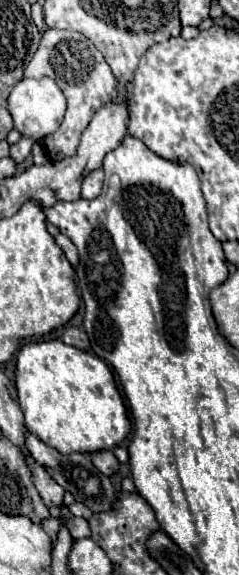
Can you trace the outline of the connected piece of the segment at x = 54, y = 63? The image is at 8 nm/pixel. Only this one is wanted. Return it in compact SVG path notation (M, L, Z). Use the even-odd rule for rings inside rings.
M54 28L46 30L42 34L40 46L38 46L34 58L30 60L30 64L24 70L24 76L26 78L42 78L42 76L54 78L68 100L68 110L64 114L60 128L54 134L48 134L44 138L44 146L50 154L50 158L54 158L54 160L62 160L62 158L76 154L80 136L82 136L84 128L90 124L96 110L100 106L112 102L118 92L118 88L116 88L118 80L112 74L110 66L106 64L104 56L96 50L96 46L86 36L82 36L80 32L70 32L70 30L54 30Z

